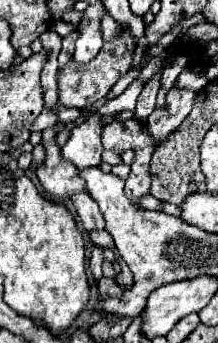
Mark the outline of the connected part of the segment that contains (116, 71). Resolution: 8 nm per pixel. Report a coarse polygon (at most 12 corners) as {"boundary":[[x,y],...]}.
{"boundary":[[130,29],[104,43],[90,63],[58,69],[60,105],[78,109],[104,98],[128,73]]}

